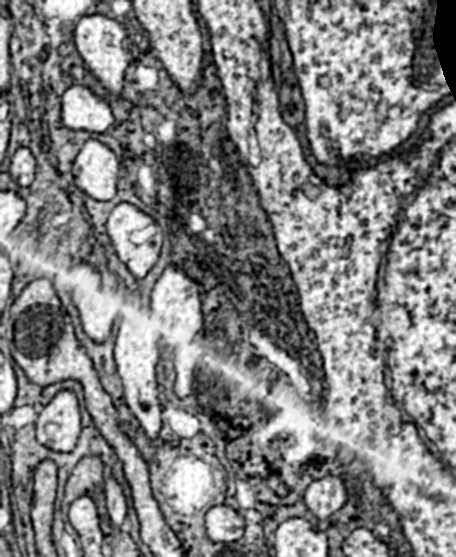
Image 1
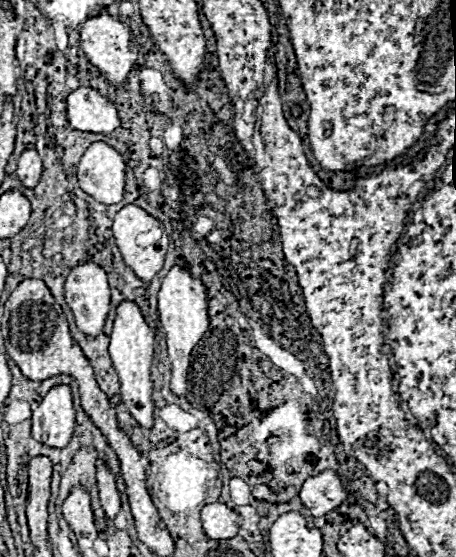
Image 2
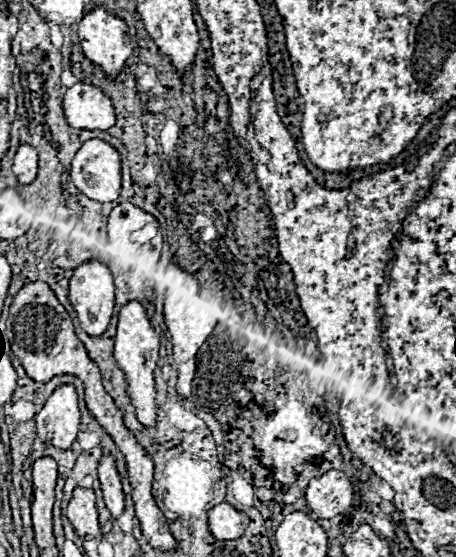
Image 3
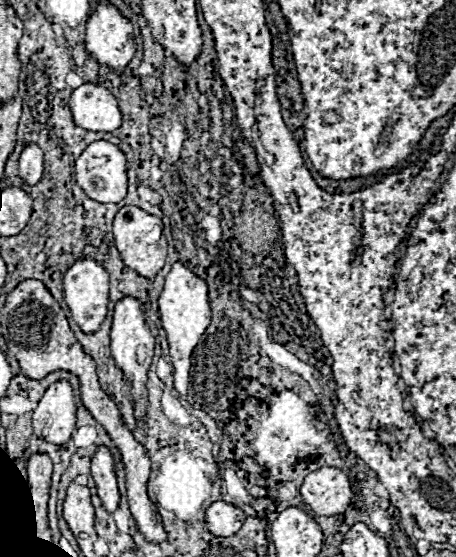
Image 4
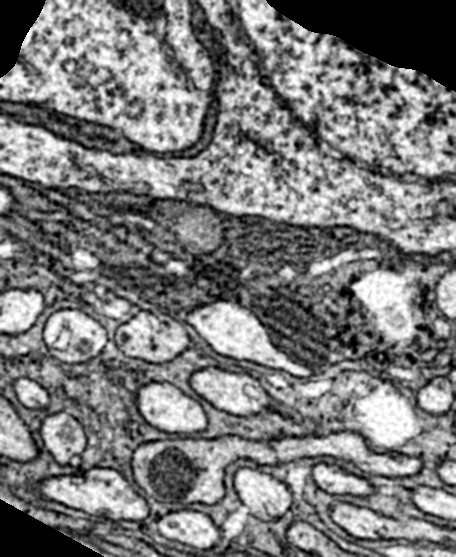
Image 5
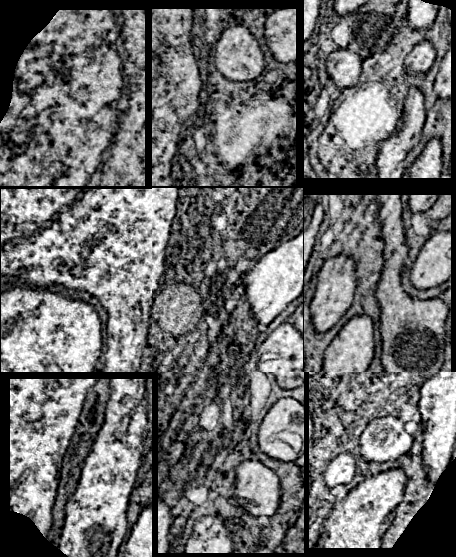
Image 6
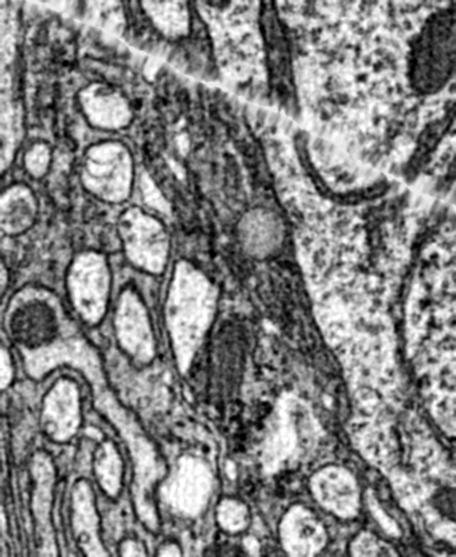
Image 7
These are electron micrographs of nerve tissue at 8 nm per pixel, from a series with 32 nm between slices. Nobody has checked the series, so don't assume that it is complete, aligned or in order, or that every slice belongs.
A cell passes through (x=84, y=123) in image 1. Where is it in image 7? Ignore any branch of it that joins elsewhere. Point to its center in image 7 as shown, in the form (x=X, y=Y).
(x=104, y=107)

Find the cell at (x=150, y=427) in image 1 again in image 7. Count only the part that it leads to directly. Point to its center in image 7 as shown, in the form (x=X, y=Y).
(x=134, y=331)

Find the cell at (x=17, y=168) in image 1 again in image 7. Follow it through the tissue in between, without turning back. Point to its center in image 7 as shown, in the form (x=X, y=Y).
(x=37, y=159)

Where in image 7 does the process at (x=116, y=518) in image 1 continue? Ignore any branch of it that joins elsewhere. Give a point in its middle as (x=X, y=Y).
(x=108, y=465)

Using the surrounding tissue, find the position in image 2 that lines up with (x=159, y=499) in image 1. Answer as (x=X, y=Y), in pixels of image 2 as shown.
(x=154, y=496)

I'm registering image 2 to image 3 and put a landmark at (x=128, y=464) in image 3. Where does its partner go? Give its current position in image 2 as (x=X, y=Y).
(x=123, y=462)

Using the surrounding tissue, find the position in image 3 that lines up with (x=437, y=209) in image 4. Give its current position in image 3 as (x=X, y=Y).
(x=432, y=207)

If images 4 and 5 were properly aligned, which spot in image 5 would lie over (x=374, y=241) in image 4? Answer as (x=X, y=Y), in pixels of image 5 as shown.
(x=266, y=132)

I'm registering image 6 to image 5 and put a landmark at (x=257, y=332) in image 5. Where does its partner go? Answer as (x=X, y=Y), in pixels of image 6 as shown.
(x=281, y=253)

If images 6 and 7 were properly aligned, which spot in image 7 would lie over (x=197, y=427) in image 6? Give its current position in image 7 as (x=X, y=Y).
(x=186, y=130)

